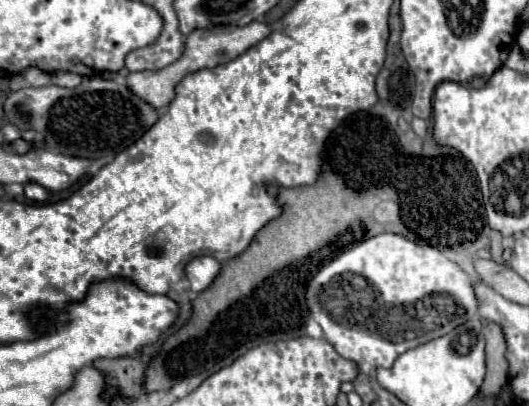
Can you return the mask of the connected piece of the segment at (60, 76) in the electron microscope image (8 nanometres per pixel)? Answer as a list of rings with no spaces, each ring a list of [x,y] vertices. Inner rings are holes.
[[[56,73],[52,77],[52,83],[60,87],[78,87],[78,83],[82,83],[82,77],[76,73]]]

